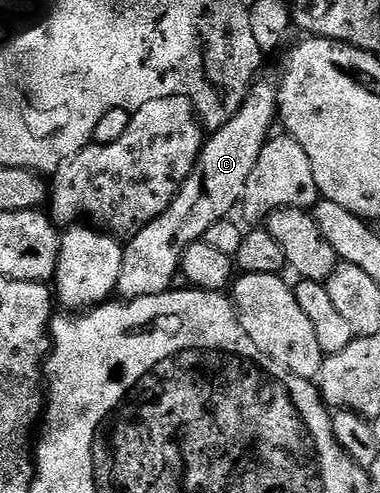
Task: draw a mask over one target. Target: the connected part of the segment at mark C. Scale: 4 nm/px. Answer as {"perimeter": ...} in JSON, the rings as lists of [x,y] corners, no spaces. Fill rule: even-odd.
{"perimeter":[[[258,79],[245,94],[245,101],[242,102],[240,110],[235,113],[222,128],[216,129],[213,136],[204,141],[201,145],[201,153],[197,156],[195,166],[191,174],[183,182],[179,194],[171,202],[171,206],[155,222],[143,226],[139,234],[135,234],[124,245],[123,270],[119,270],[119,282],[117,283],[116,295],[126,301],[138,300],[141,296],[158,296],[161,292],[170,291],[174,287],[173,279],[178,279],[181,259],[185,249],[190,244],[198,243],[215,226],[215,222],[230,219],[234,215],[234,210],[240,205],[244,194],[244,186],[247,178],[251,175],[251,170],[259,159],[260,151],[264,144],[270,139],[274,131],[273,120],[278,119],[277,110],[277,84]]]}

